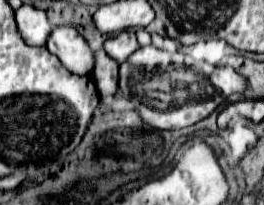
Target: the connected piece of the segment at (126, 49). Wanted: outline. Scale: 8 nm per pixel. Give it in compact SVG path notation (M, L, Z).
M132 30L128 32L120 32L116 34L114 38L108 38L104 42L104 50L108 56L112 56L116 62L120 60L128 60L136 50L138 50L138 40L136 40L136 34Z

